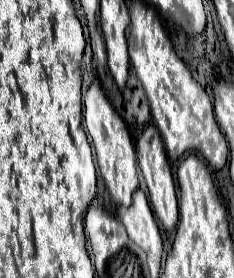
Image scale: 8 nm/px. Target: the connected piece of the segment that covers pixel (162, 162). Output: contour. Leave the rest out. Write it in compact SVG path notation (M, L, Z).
M148 124L138 138L138 164L150 190L150 204L164 230L174 230L178 224L178 200L164 142L154 124Z

